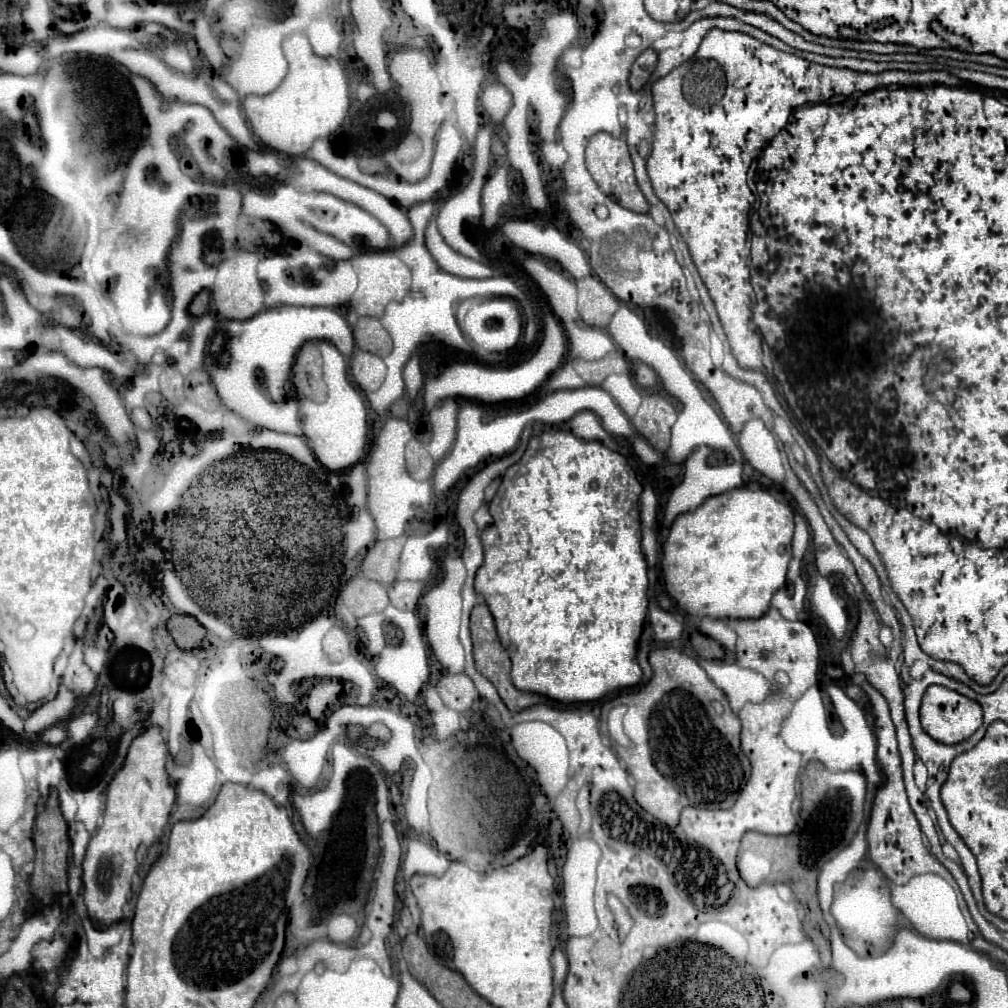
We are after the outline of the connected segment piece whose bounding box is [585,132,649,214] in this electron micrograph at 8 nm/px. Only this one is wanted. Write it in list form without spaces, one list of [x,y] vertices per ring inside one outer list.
[[[599,132],[595,134],[589,144],[587,144],[587,152],[585,152],[585,160],[587,160],[587,170],[591,172],[593,180],[599,184],[599,188],[611,196],[613,200],[617,200],[621,206],[633,210],[633,212],[649,212],[649,204],[645,200],[645,196],[641,194],[637,182],[635,182],[635,172],[633,172],[633,162],[629,156],[629,148],[627,142],[623,138],[615,138],[607,132]]]

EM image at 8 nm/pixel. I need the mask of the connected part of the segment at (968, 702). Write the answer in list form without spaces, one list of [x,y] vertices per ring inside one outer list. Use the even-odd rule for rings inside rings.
[[[937,684],[925,690],[923,704],[921,704],[921,724],[923,724],[923,730],[937,742],[943,742],[943,744],[963,742],[981,726],[981,722],[983,722],[983,708],[979,702]]]

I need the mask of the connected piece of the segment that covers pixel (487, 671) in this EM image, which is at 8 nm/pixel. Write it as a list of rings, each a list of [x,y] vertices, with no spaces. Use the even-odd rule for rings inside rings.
[[[477,604],[473,608],[473,612],[471,612],[471,638],[473,638],[473,654],[475,654],[477,670],[497,688],[501,700],[505,702],[505,706],[511,712],[519,712],[519,710],[523,710],[527,706],[533,706],[533,704],[539,704],[539,702],[551,702],[547,696],[531,694],[531,692],[521,692],[521,690],[517,690],[511,684],[511,678],[509,678],[509,656],[507,656],[505,648],[501,646],[501,642],[497,638],[493,616],[491,616],[491,612],[489,612],[489,608],[485,604]]]

